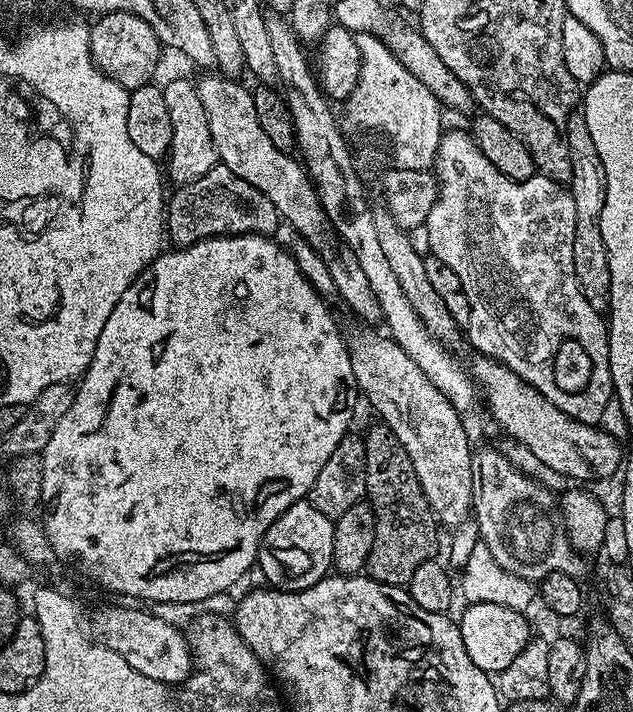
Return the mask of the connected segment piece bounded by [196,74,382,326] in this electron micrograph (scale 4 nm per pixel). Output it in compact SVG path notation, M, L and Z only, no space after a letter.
M217 74L217 76L208 76L204 81L199 81L196 84L198 94L202 98L202 106L206 106L206 120L210 122L212 147L216 150L219 163L223 167L230 169L238 178L250 182L250 186L262 190L262 194L266 194L270 198L270 202L274 202L281 221L287 227L289 224L290 227L296 228L292 230L303 236L324 257L326 266L330 270L330 278L334 278L334 286L339 299L344 299L352 307L356 315L361 316L364 320L369 320L372 323L369 325L376 326L376 323L379 325L382 317L378 298L375 297L374 290L370 290L370 281L366 279L366 274L362 274L362 266L358 266L358 258L354 258L354 254L349 248L343 246L335 248L328 241L330 232L326 227L326 213L318 199L318 191L312 177L308 173L307 167L299 159L296 161L297 157L295 155L278 150L278 146L274 146L274 142L270 142L270 137L266 135L266 130L262 130L262 122L258 122L258 110L254 110L252 92L236 83L240 82Z

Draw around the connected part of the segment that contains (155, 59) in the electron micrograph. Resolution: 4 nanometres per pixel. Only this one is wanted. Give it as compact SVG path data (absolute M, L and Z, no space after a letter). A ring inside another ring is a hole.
M106 12L99 17L100 20L95 25L91 25L88 41L90 42L90 52L94 58L94 62L99 68L109 76L114 82L118 82L123 88L129 90L141 88L144 84L153 83L156 67L160 64L160 52L162 53L162 45L156 36L154 30L150 26L150 22L142 22L142 18L138 18L134 14L126 14L125 12Z

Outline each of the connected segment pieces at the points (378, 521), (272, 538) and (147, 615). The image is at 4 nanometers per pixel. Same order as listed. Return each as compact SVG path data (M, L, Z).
M376 422L362 439L366 446L366 502L374 510L374 546L370 546L366 572L380 584L407 586L414 570L437 555L438 521L426 502L418 474L414 474L406 446L383 422Z
M307 499L291 504L271 526L260 543L258 572L271 587L282 592L297 592L314 586L329 575L334 554L334 520L322 514Z
M132 606L136 608L100 608L92 616L92 628L95 639L101 644L106 645L110 650L114 650L118 654L122 654L122 658L126 658L126 662L130 662L130 666L134 666L134 670L141 672L146 678L154 678L158 682L169 686L183 685L184 681L192 675L194 671L194 661L192 659L192 651L188 645L187 635L183 631L180 632L168 620L163 620L160 616L155 616L152 612L143 612L143 607Z

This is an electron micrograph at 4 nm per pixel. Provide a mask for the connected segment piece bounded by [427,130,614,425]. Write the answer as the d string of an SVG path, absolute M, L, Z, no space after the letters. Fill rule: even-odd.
M445 131L440 137L438 154L434 165L434 175L437 184L440 185L440 193L434 202L434 210L430 210L427 226L429 228L431 255L442 258L454 274L458 274L458 282L462 282L462 290L466 294L466 299L470 302L470 322L466 326L466 340L476 347L475 351L484 356L489 356L491 360L498 360L514 374L518 374L529 384L534 386L558 410L570 414L583 424L599 425L602 412L606 404L614 397L612 387L612 375L610 374L610 346L608 345L608 326L605 317L586 302L582 290L578 286L578 278L574 274L574 226L576 225L576 211L574 210L574 198L571 191L565 185L559 184L557 180L543 174L531 176L528 180L511 180L482 154L482 150L476 145L476 139L472 137L471 131L448 132Z

